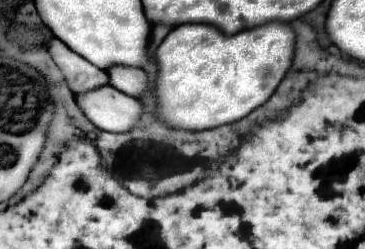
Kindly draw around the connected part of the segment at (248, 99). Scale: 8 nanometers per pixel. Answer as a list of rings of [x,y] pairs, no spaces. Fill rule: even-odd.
[[[285,22],[241,30],[235,36],[221,34],[209,24],[185,24],[173,28],[155,50],[155,114],[169,128],[209,130],[237,122],[265,104],[293,60],[295,32]]]

